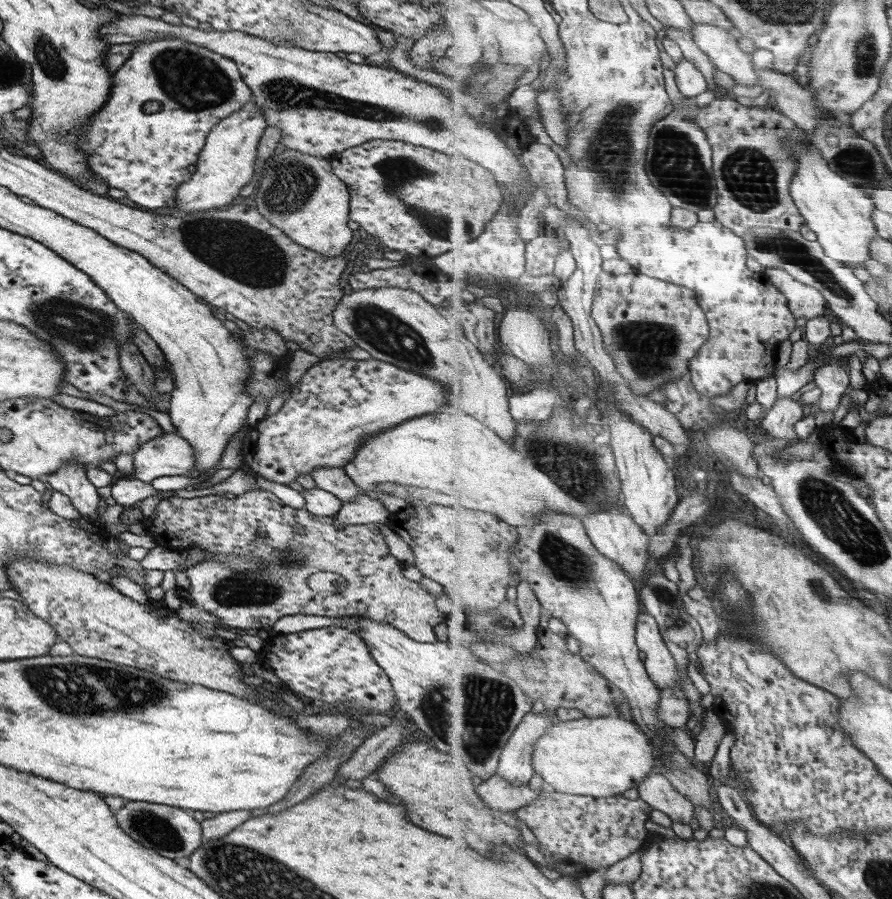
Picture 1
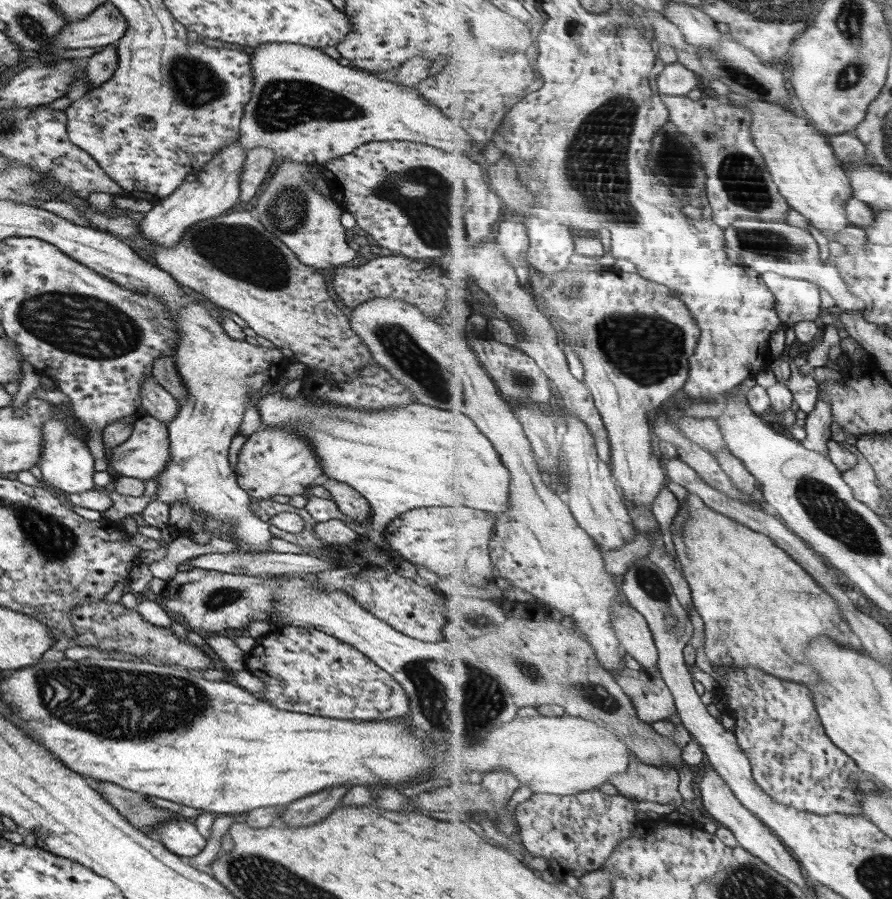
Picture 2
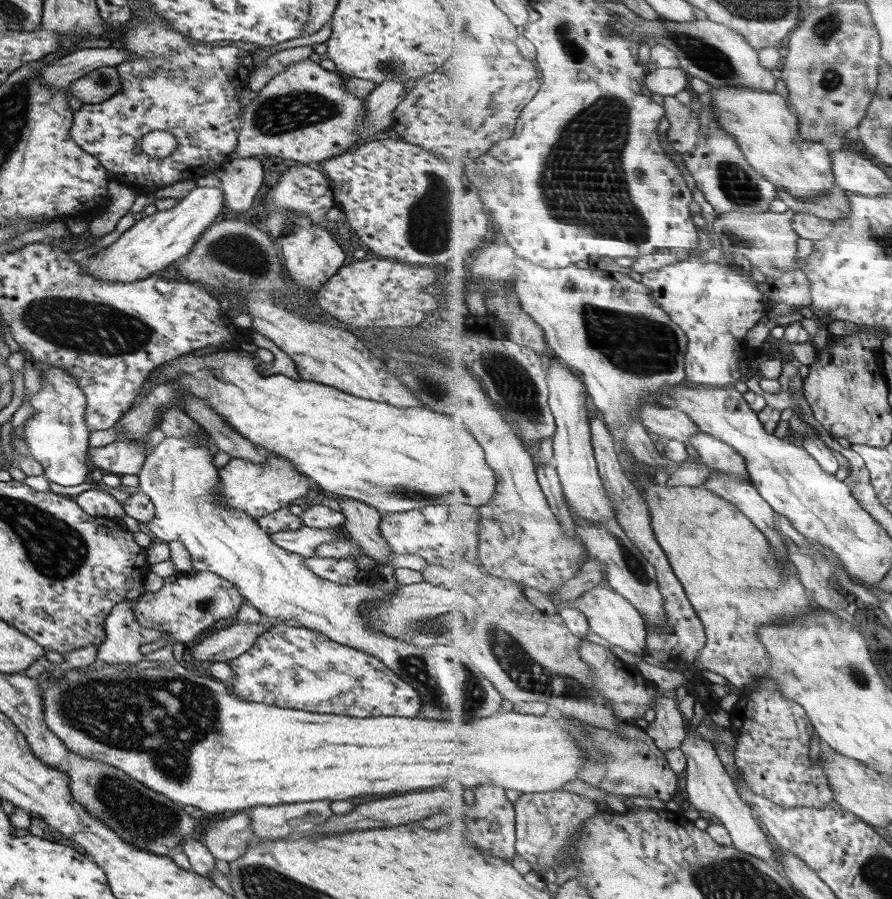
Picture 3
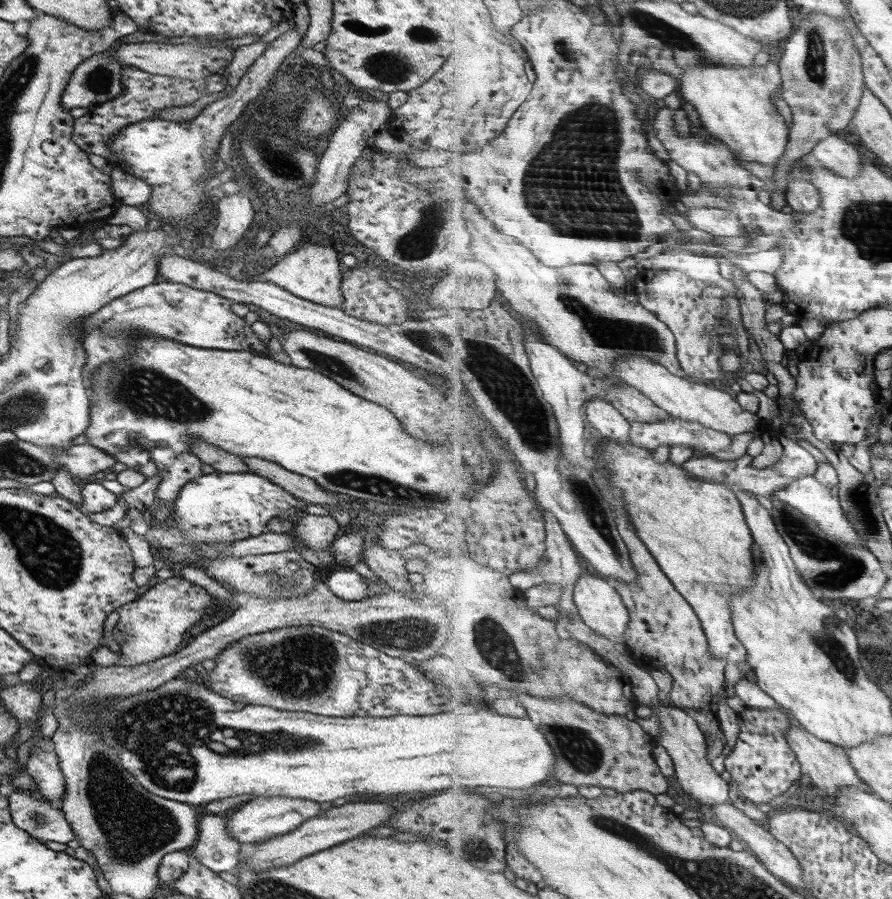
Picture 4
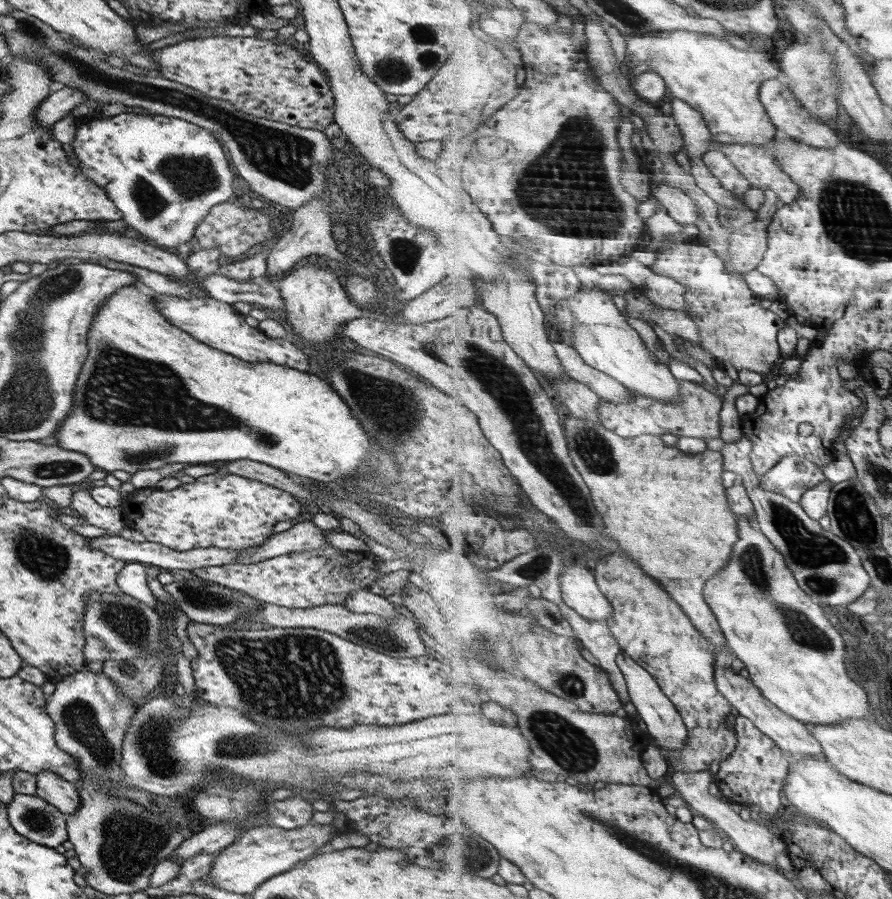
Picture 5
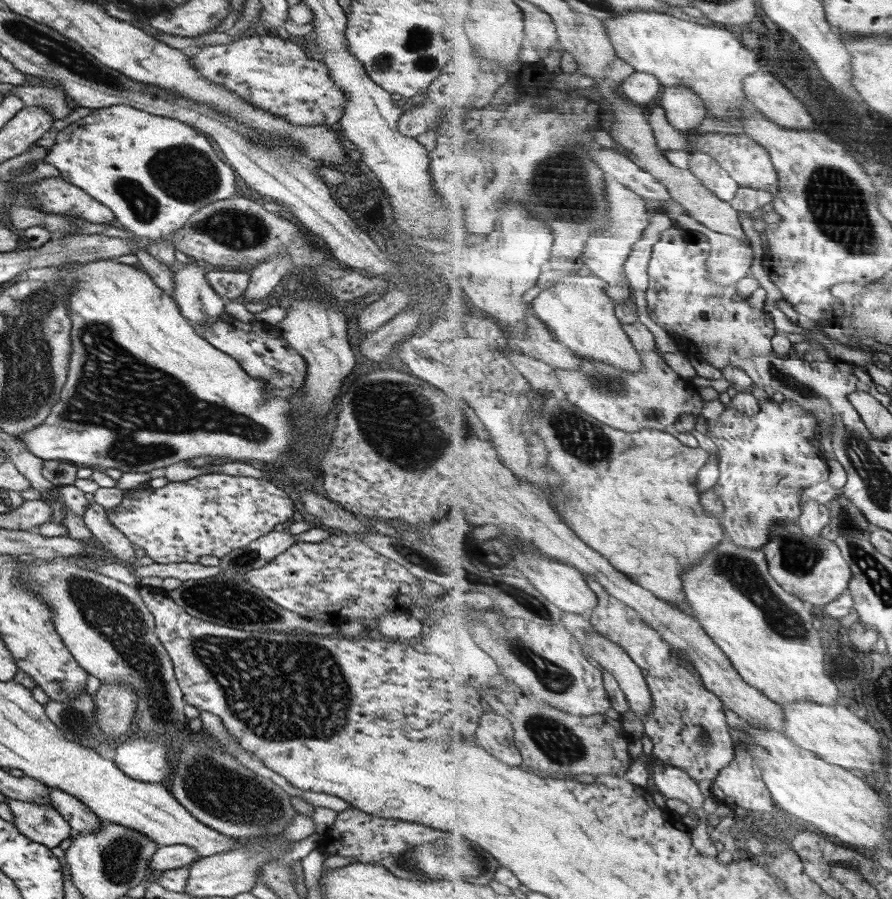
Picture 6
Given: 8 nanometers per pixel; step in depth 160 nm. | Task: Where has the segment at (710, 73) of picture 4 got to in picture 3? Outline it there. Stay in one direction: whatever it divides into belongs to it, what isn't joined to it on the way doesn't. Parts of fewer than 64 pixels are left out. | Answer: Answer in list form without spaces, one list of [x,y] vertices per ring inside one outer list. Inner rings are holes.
[[[712,87],[708,92],[712,96],[714,114],[718,121],[731,134],[737,137],[742,146],[747,161],[754,166],[769,182],[781,186],[795,198],[812,198],[823,196],[828,190],[836,188],[836,176],[831,162],[831,153],[825,144],[805,140],[800,133],[800,118],[789,102],[787,96],[775,94],[774,91],[761,91],[759,89],[739,87]]]

